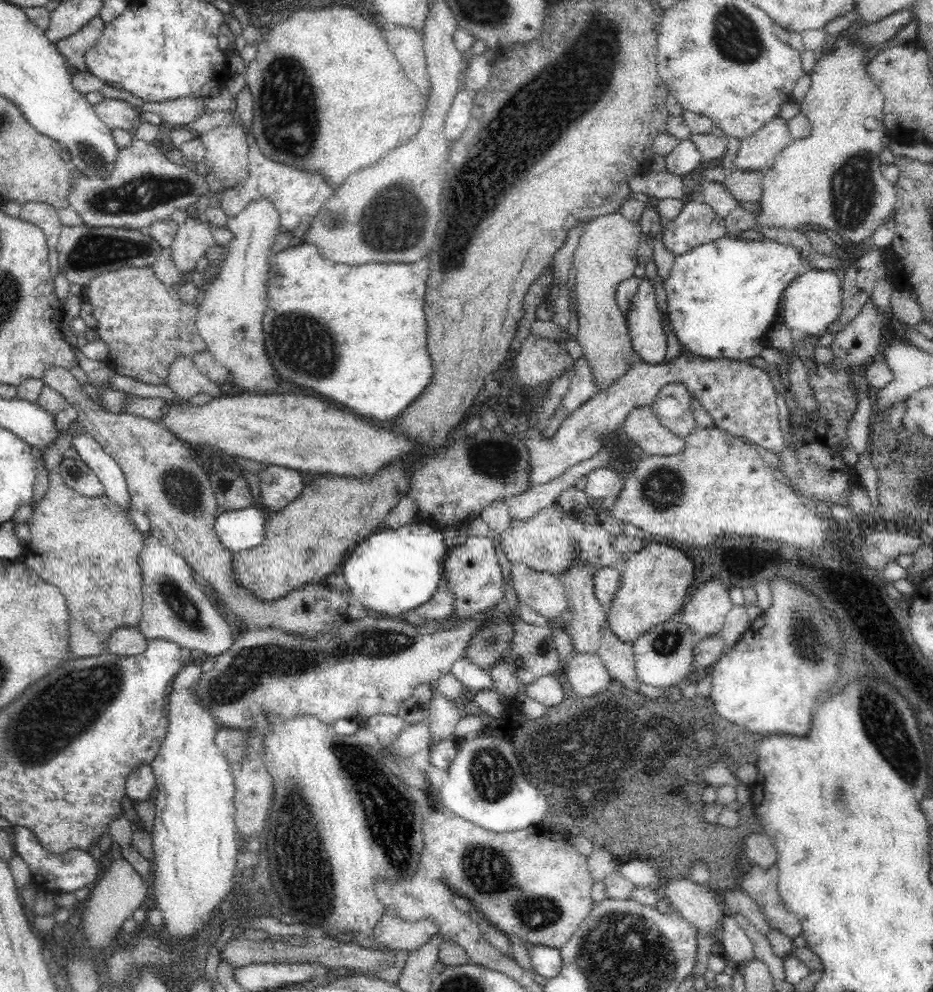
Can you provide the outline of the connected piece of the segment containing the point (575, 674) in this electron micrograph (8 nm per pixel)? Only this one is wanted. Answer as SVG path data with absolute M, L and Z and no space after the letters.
M597 652L573 653L562 674L564 683L569 683L580 698L606 690L613 679Z

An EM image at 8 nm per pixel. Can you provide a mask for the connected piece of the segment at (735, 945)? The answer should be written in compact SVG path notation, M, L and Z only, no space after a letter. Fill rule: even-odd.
M733 914L724 916L721 921L723 944L725 953L724 960L734 962L736 968L742 968L746 961L754 956L754 944L748 934L740 927Z

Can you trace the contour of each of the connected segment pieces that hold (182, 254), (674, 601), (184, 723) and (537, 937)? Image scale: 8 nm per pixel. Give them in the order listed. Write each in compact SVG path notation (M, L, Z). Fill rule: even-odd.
M186 215L184 222L177 226L174 240L169 248L172 249L172 259L178 271L183 274L196 266L196 261L202 254L215 245L209 225L192 215Z
M645 540L645 548L634 554L621 568L620 582L606 615L606 626L620 642L633 643L645 632L681 612L688 586L693 579L692 560L687 551Z
M187 661L172 677L168 686L167 732L160 745L159 754L151 764L158 786L155 802L155 824L152 834L153 846L150 851L156 855L154 882L151 890L153 906L160 908L163 922L170 934L196 934L204 921L210 918L211 910L223 899L223 894L232 890L238 838L236 838L236 807L234 806L235 780L230 762L218 747L215 736L219 728L214 713L204 707L196 695L196 686L204 676L201 661Z
M427 809L423 844L442 866L441 880L456 894L466 897L483 919L508 937L510 934L533 945L561 949L590 914L593 879L586 859L565 835L535 824L516 832L490 832L444 809Z

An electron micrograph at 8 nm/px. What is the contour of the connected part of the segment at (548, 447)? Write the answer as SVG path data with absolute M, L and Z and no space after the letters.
M684 351L676 358L657 365L637 360L610 388L599 390L568 415L551 438L539 440L527 437L521 440L528 453L528 489L559 478L572 465L596 454L632 410L651 405L660 388L671 382L684 384L691 398L708 412L717 430L742 437L772 454L782 452L786 445L785 431L770 375L747 360L710 360Z

